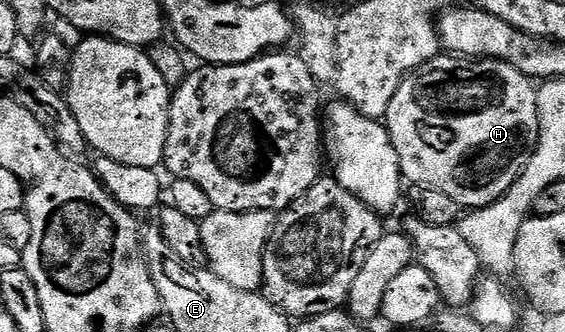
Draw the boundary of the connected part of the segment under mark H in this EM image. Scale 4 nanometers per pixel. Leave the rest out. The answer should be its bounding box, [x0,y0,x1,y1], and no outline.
[385,56,541,208]

